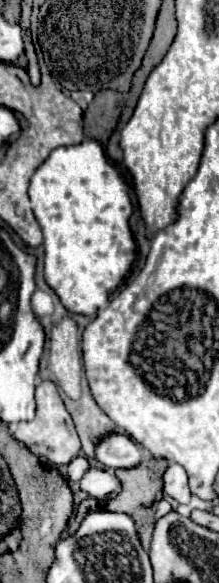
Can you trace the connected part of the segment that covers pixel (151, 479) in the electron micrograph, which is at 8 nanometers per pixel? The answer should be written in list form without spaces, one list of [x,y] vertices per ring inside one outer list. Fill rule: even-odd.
[[[149,458],[145,462],[141,462],[141,466],[133,466],[133,470],[115,470],[117,478],[121,480],[123,488],[121,492],[111,498],[111,500],[95,500],[95,498],[85,498],[81,504],[79,504],[79,514],[83,516],[85,512],[89,510],[97,510],[97,508],[105,508],[105,510],[111,510],[111,512],[125,512],[129,516],[135,518],[137,522],[137,528],[139,528],[139,536],[141,536],[141,542],[145,546],[145,550],[149,550],[149,540],[151,540],[151,532],[153,532],[153,526],[155,526],[155,510],[157,510],[157,504],[159,500],[163,498],[163,482],[161,482],[161,476],[165,472],[165,468],[169,466],[169,462],[165,458],[157,460],[157,458]]]

